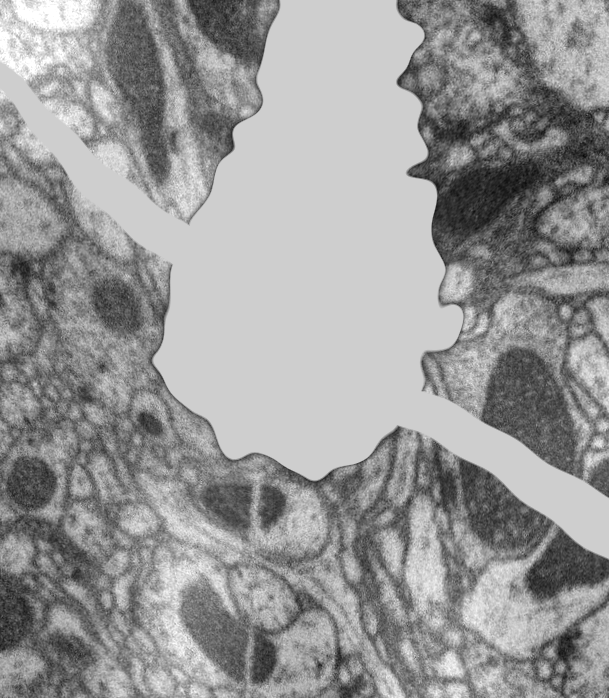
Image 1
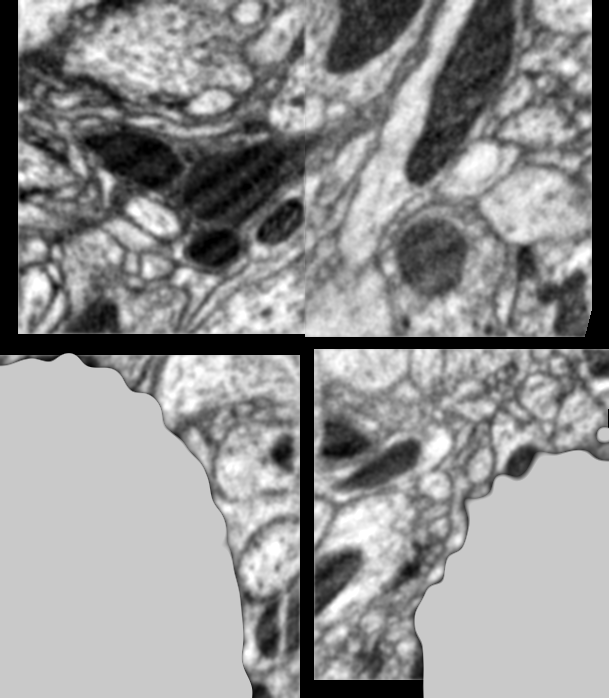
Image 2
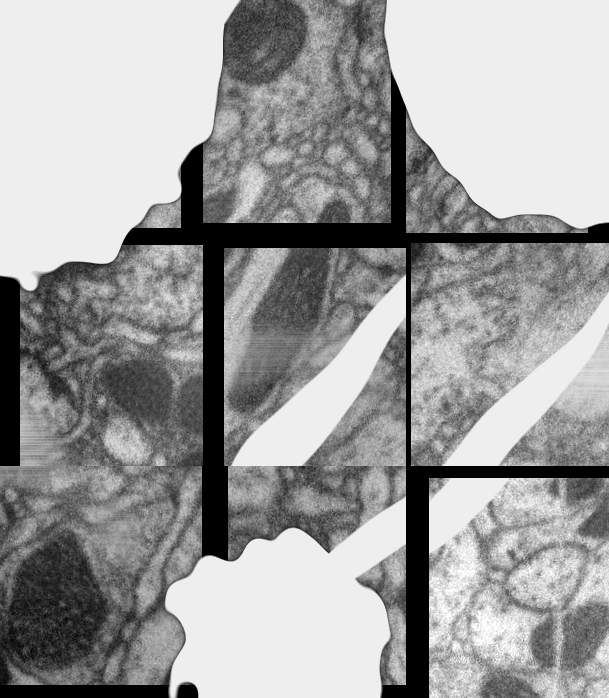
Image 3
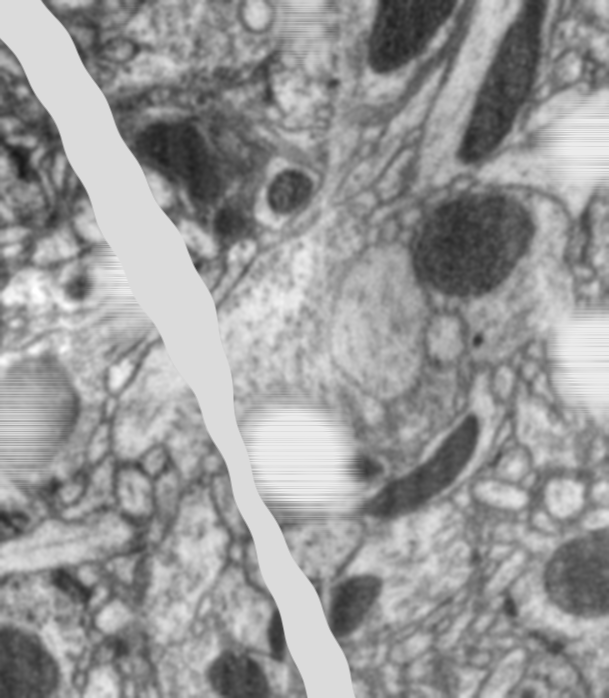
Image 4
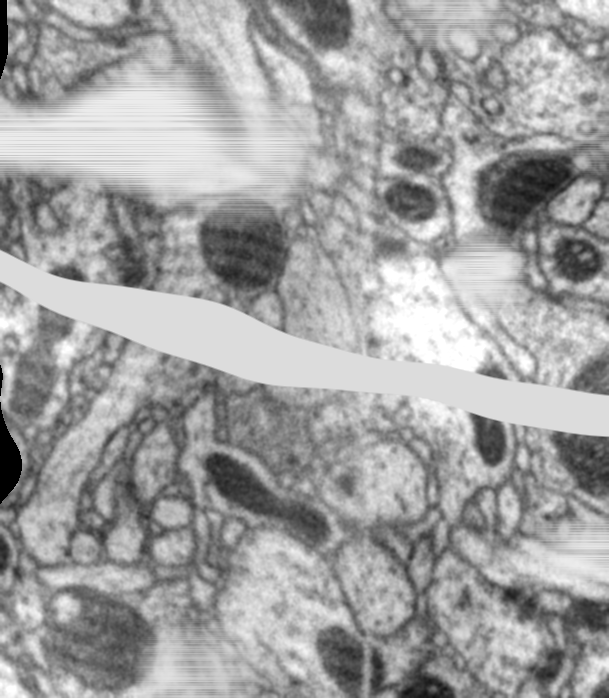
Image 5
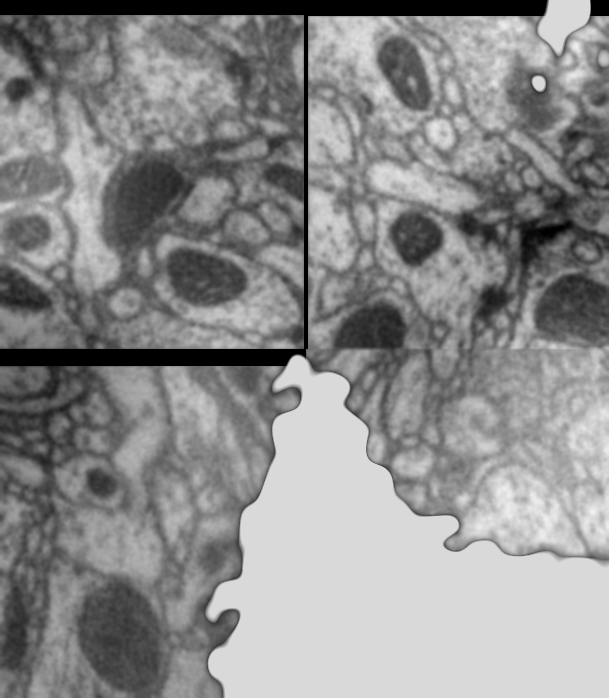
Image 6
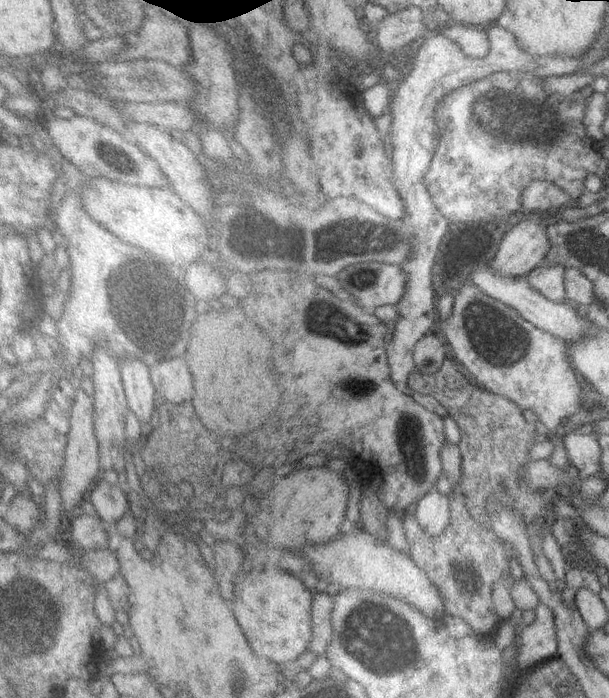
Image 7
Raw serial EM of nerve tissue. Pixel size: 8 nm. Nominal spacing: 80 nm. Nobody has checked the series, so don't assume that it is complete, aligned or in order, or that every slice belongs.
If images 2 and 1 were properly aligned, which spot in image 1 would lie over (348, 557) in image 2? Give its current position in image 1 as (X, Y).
(204, 617)

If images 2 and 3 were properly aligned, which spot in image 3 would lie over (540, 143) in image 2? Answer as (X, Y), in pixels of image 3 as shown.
(386, 395)

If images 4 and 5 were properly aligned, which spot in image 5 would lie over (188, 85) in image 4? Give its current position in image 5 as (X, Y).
(525, 127)

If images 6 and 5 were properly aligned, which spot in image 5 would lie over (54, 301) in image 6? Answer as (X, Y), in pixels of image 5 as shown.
(432, 264)

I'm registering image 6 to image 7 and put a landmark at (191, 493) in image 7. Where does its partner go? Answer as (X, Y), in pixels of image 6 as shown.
(510, 413)

